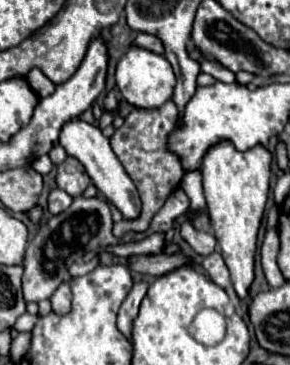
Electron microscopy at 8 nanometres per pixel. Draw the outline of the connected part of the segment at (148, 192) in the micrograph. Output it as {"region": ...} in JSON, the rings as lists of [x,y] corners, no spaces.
{"region":[[[169,100],[161,108],[155,110],[133,110],[121,128],[115,130],[111,136],[111,148],[119,162],[123,164],[125,172],[133,180],[133,184],[139,190],[141,198],[141,214],[133,220],[123,220],[115,224],[115,236],[121,238],[125,232],[145,232],[151,226],[153,216],[159,212],[159,208],[165,204],[165,200],[171,196],[171,192],[181,184],[183,170],[181,162],[177,162],[177,156],[169,150],[169,134],[177,124],[177,106]]]}

